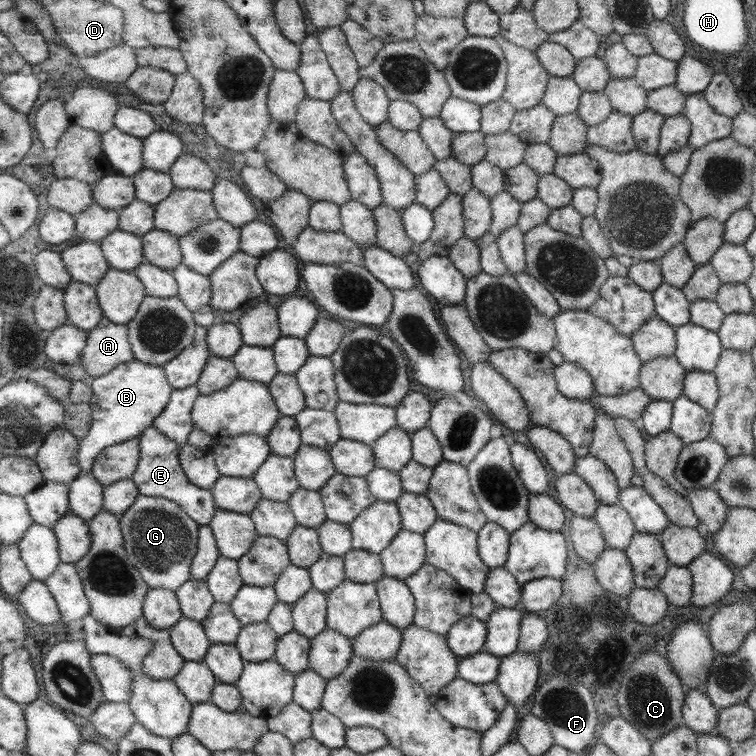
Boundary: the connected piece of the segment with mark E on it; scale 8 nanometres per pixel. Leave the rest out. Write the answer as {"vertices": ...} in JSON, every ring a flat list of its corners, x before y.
{"vertices":[[154,427,147,429,139,438,141,458,132,478,141,494,173,500,201,526,210,525,218,510,214,495,212,490,199,488,189,480,181,464,181,446]]}

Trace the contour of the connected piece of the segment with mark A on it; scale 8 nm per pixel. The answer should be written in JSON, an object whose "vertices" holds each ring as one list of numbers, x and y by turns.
{"vertices":[[104,317,99,326,88,331,88,343,79,362,95,378,104,376,134,359,128,325,115,324]]}

